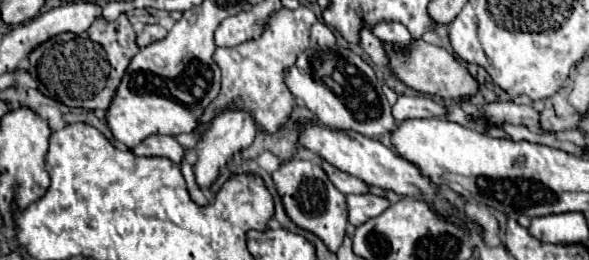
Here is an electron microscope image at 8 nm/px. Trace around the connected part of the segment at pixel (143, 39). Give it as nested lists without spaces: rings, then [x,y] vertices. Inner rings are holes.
[[[147,25],[145,29],[143,29],[143,33],[141,35],[137,35],[137,45],[139,47],[145,47],[145,45],[149,45],[149,43],[155,43],[155,41],[159,41],[159,39],[163,39],[167,35],[167,29],[163,29],[161,25]]]

